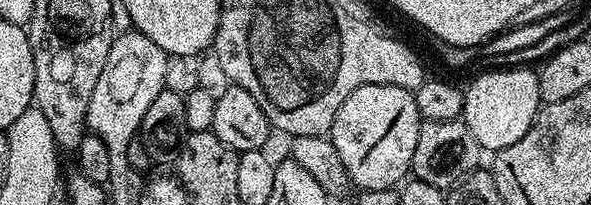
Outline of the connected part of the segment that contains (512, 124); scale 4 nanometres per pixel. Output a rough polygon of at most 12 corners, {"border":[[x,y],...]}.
{"border":[[530,68],[487,70],[461,121],[483,151],[516,144],[543,105]]}

